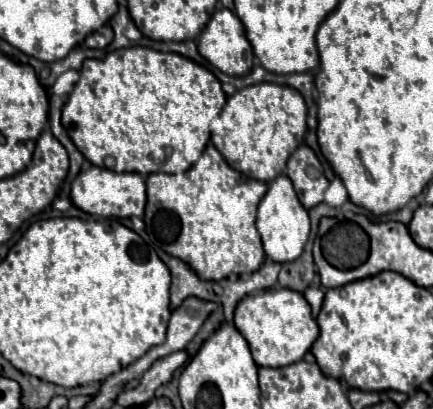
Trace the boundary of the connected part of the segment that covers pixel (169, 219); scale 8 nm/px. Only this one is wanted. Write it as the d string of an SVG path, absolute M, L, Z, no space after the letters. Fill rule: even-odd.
M210 143L186 173L146 177L146 233L152 245L188 263L204 281L220 281L230 273L254 273L266 257L256 231L256 207L266 191L266 183L234 171Z

